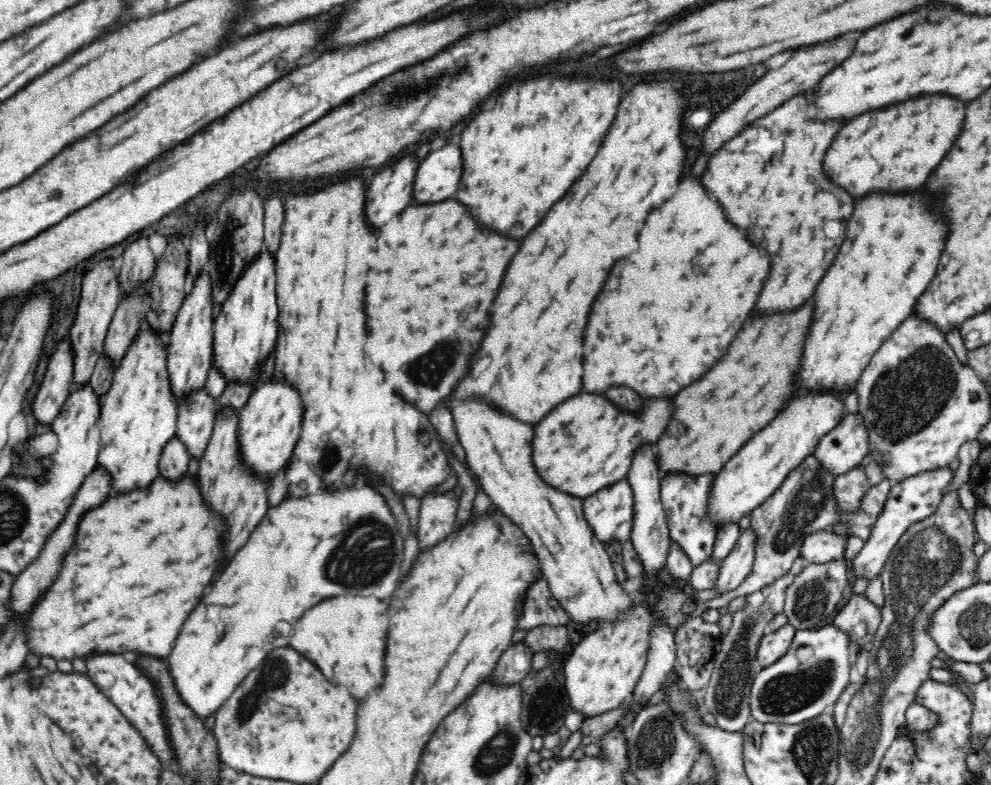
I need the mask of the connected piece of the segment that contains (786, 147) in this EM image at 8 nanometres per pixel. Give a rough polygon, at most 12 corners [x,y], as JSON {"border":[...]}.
{"border":[[817,87],[712,154],[702,178],[768,252],[752,314],[812,298],[854,202],[826,180],[842,124]]}

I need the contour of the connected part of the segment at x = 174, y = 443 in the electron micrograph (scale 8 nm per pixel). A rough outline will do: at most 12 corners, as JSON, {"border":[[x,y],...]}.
{"border":[[174,436],[164,444],[159,474],[170,482],[186,476],[191,456]]}

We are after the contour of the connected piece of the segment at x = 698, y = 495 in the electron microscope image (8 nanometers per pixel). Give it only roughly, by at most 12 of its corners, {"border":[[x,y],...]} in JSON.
{"border":[[715,476],[660,480],[669,538],[693,568],[711,558]]}

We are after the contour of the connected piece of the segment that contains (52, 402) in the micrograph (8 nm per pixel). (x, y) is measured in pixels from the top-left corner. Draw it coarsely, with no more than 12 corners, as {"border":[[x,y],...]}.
{"border":[[69,337],[56,346],[32,402],[38,424],[53,424],[72,392]]}

